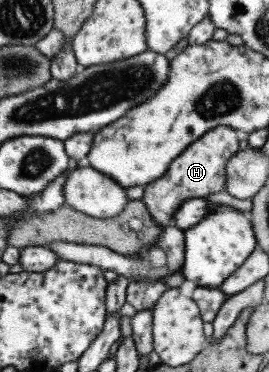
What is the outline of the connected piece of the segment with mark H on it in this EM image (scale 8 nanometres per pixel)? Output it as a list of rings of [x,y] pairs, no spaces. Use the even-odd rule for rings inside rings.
[[[216,126],[198,140],[191,142],[170,164],[160,178],[145,184],[141,201],[152,220],[160,227],[171,226],[174,213],[189,198],[203,198],[225,188],[226,161],[238,151],[240,132],[230,127]]]

